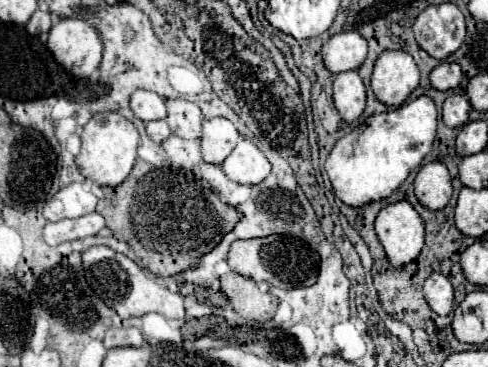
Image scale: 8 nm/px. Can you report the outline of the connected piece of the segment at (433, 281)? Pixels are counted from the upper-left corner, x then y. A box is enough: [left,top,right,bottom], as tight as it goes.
[423,273,453,315]

